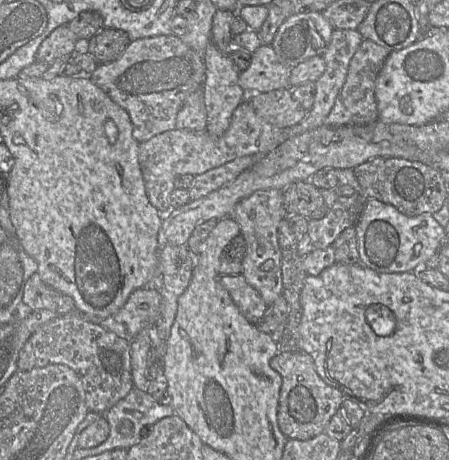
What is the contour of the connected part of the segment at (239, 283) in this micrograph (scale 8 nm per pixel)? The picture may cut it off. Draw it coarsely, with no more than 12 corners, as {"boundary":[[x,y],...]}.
{"boundary":[[242,273],[220,276],[242,315],[256,324],[271,314]]}

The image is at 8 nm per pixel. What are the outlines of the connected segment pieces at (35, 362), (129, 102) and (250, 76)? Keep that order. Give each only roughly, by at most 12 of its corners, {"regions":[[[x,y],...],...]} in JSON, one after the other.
{"regions":[[[79,315],[39,326],[17,371],[77,373],[102,416],[134,387],[130,342]],[[180,37],[130,42],[88,77],[142,143],[176,129],[205,62]],[[271,44],[238,78],[249,95],[290,88],[291,69]]]}

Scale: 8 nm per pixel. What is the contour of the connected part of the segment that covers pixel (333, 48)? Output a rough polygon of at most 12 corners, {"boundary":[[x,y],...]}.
{"boundary":[[333,30],[322,51],[312,108],[282,130],[280,144],[324,125],[363,38]]}

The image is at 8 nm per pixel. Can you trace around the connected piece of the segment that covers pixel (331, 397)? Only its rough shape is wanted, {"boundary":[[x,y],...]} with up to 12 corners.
{"boundary":[[280,351],[277,421],[287,439],[324,432],[344,401],[302,351]]}

